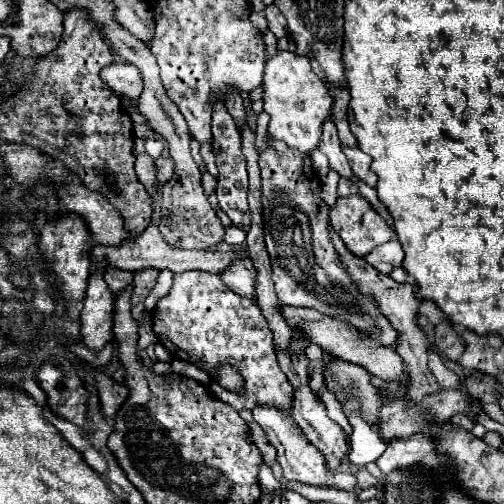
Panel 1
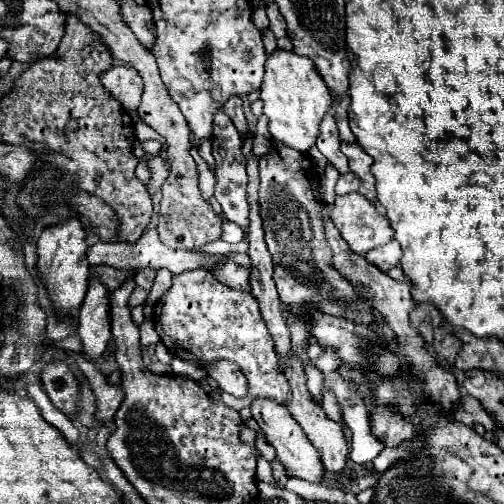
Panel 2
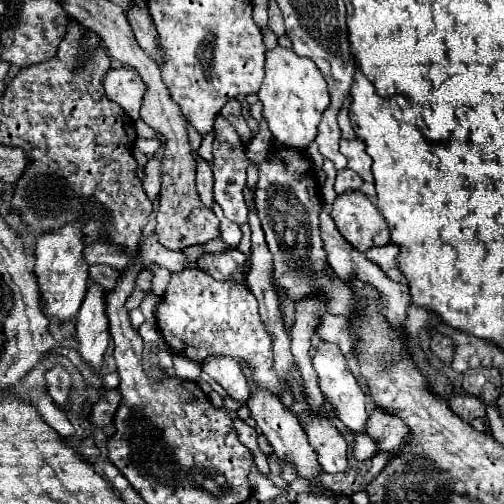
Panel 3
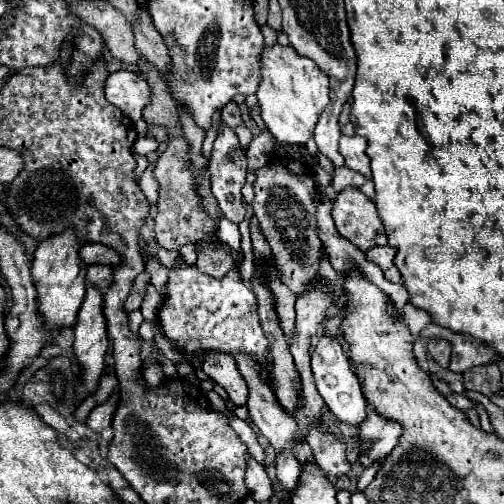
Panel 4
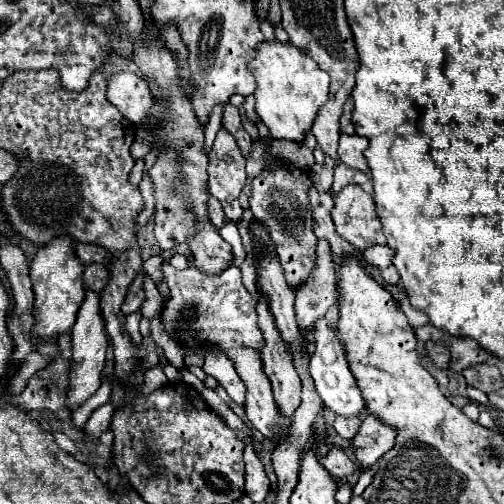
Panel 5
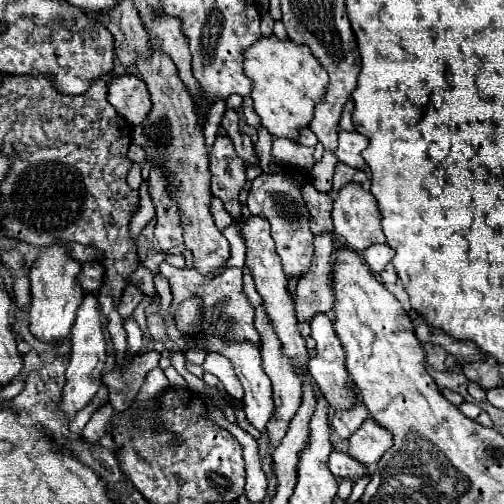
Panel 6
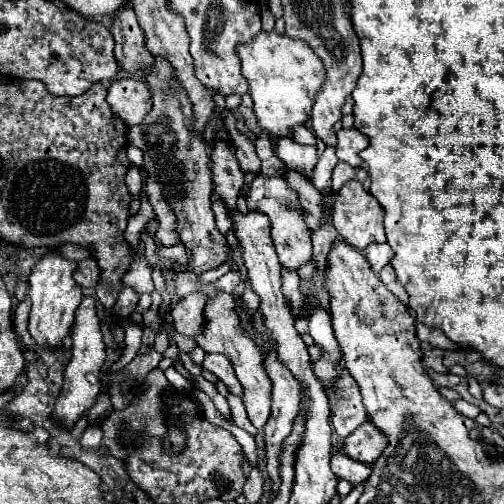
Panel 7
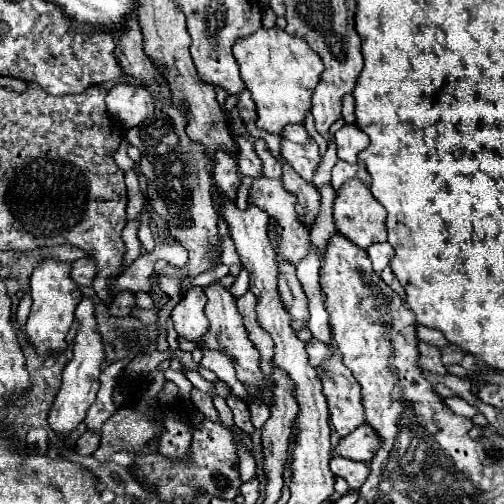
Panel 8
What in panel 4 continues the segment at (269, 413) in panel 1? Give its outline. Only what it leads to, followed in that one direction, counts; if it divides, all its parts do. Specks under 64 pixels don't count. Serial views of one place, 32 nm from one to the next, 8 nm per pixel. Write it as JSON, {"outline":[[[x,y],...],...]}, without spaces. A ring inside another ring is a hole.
{"outline":[[[232,356],[236,360],[236,366],[240,368],[240,374],[244,376],[246,384],[248,384],[248,402],[246,402],[246,408],[248,408],[248,418],[254,422],[254,426],[268,438],[268,442],[276,448],[276,452],[280,452],[282,448],[288,448],[292,446],[300,464],[312,460],[312,450],[308,448],[308,442],[304,442],[300,438],[300,432],[296,428],[296,420],[292,414],[286,414],[282,410],[282,406],[276,402],[276,396],[272,392],[272,388],[268,388],[268,384],[264,384],[260,380],[260,376],[256,376],[256,368],[252,368],[252,360],[244,360],[244,356]]]}

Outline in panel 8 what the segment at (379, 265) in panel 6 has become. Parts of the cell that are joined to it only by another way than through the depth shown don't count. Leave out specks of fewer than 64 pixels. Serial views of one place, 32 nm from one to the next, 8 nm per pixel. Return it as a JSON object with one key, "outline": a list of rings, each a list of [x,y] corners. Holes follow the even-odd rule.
{"outline":[[[384,242],[384,244],[372,244],[366,252],[368,252],[368,258],[372,260],[374,272],[382,272],[388,266],[390,258],[394,256],[394,250],[390,248],[388,242]]]}

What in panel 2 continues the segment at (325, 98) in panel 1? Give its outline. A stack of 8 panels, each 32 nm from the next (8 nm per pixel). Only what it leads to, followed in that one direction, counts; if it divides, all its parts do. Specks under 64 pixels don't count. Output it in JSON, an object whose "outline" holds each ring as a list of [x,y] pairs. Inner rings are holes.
{"outline":[[[276,48],[272,54],[268,54],[260,100],[264,102],[264,114],[270,120],[268,130],[272,138],[300,152],[308,152],[308,148],[316,142],[318,126],[332,102],[330,92],[314,62],[282,48]]]}

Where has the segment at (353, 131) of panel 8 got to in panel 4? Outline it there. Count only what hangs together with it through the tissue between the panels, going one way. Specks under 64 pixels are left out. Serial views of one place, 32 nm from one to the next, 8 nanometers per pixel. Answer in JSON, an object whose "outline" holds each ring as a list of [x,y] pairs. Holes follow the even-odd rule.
{"outline":[[[342,136],[340,138],[340,154],[344,156],[344,162],[348,168],[364,174],[366,178],[370,178],[370,160],[364,154],[366,150],[366,140],[360,136]]]}

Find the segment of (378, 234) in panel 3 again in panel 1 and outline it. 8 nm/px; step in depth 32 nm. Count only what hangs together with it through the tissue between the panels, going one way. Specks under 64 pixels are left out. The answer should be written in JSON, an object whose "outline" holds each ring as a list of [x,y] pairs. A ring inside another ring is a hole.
{"outline":[[[360,194],[338,198],[336,204],[334,204],[334,208],[330,210],[330,224],[340,234],[340,238],[344,240],[344,244],[348,246],[348,250],[354,256],[366,256],[372,248],[388,242],[394,236],[394,232],[388,226],[388,222]]]}

